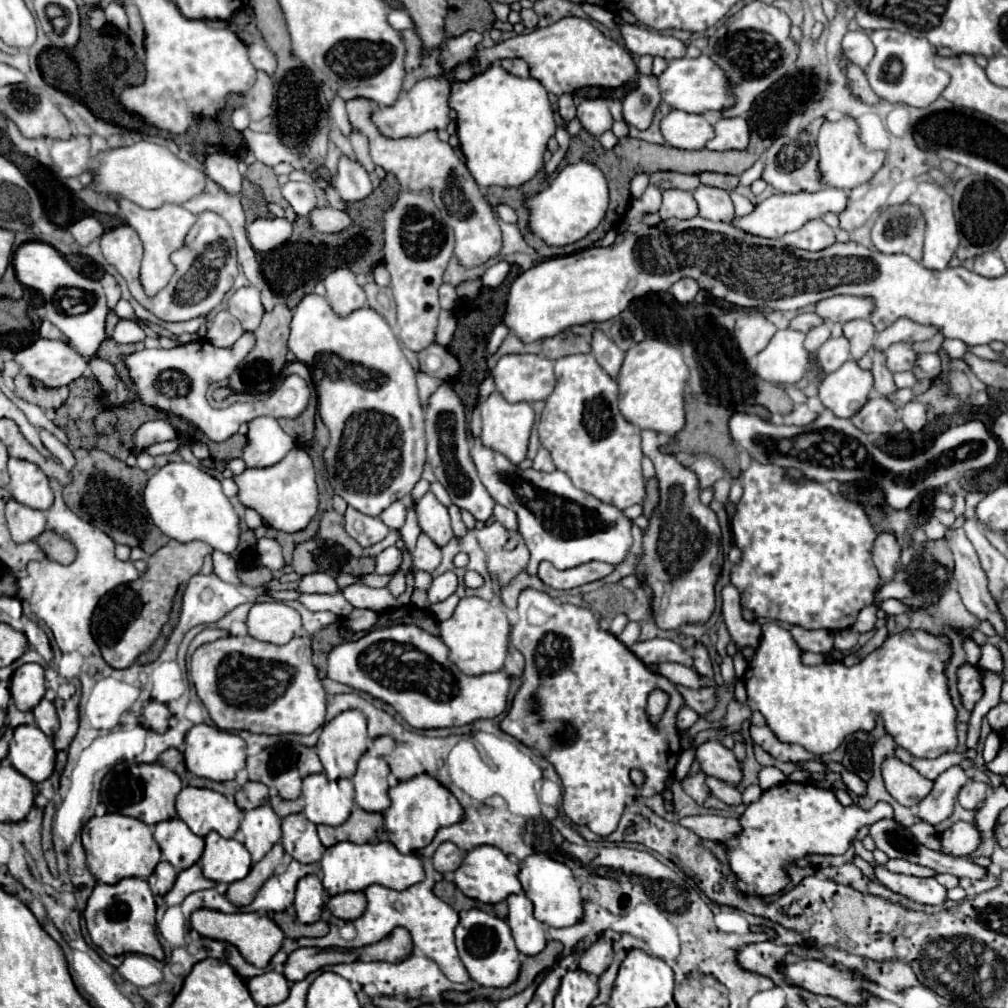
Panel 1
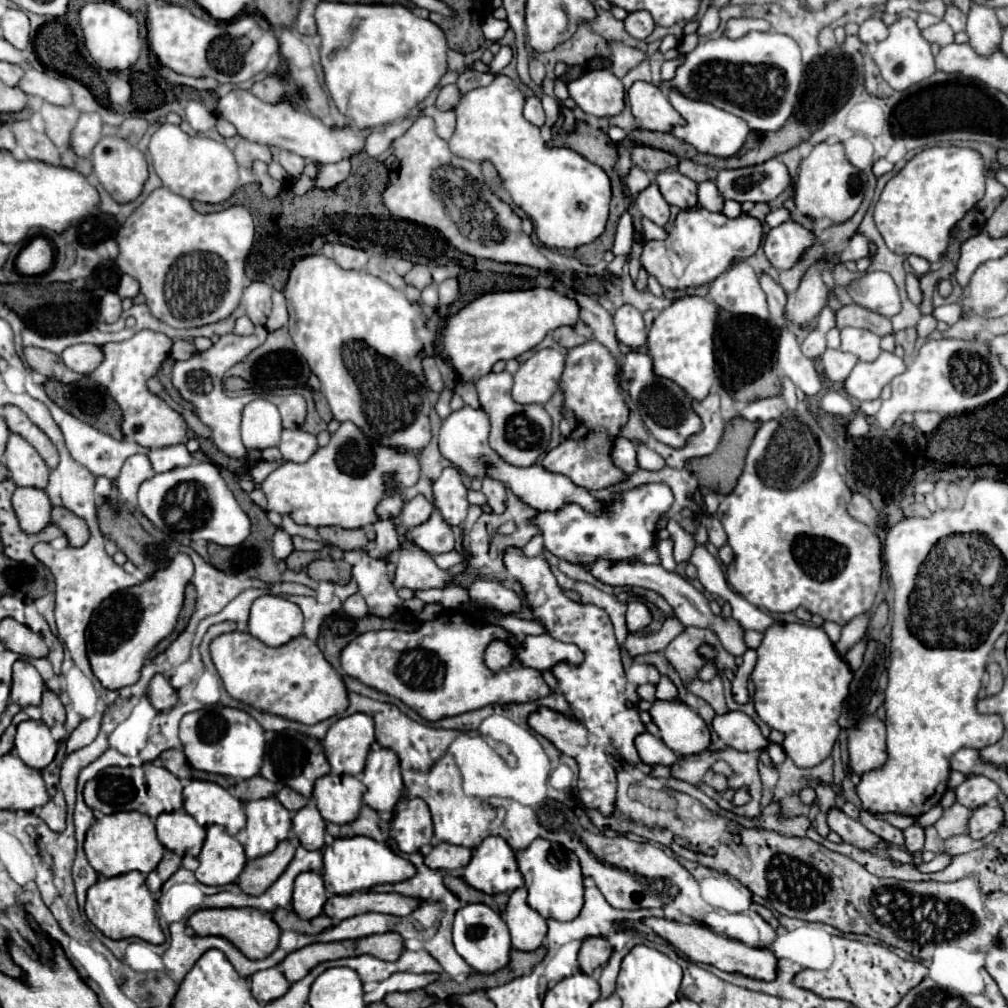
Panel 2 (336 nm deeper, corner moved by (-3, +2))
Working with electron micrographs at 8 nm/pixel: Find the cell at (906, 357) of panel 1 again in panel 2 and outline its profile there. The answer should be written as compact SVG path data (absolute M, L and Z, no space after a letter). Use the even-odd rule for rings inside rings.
M923 315L921 319L919 319L919 323L917 323L917 335L921 337L921 339L927 339L933 331L935 331L935 327L937 327L937 319L933 317L933 315Z

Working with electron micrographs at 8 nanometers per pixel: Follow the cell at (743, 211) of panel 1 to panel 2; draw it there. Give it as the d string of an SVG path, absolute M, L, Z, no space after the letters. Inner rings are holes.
M713 181L699 183L699 203L709 211L723 211L723 199L719 199L719 187L715 187Z

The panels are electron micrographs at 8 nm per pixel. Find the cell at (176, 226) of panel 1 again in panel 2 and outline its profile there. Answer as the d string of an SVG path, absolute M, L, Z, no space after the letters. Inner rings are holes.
M103 137L97 147L93 149L93 173L99 179L99 183L105 187L105 191L113 197L115 203L119 205L127 205L133 199L137 199L143 191L143 185L149 177L149 169L147 169L147 161L145 155L135 149L129 141L121 139L121 137Z

